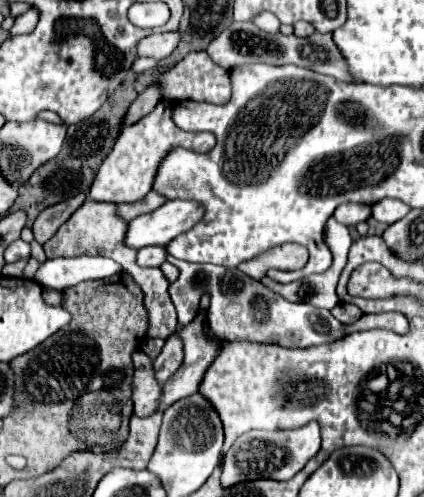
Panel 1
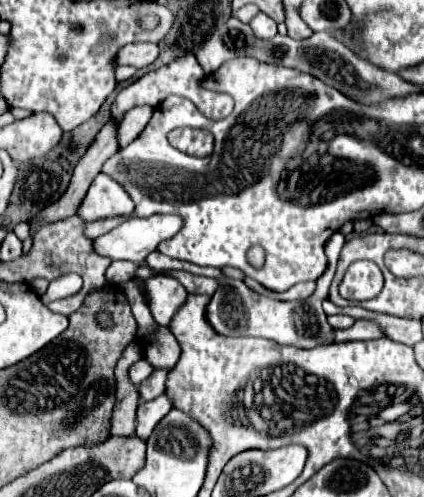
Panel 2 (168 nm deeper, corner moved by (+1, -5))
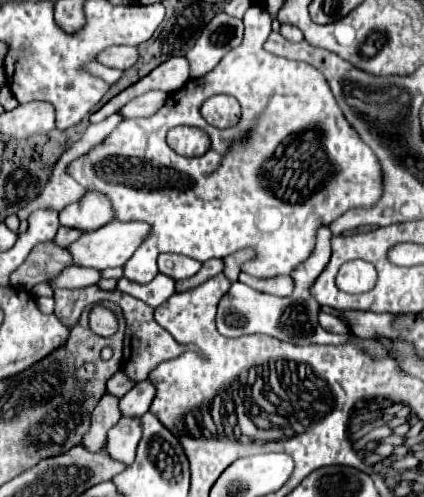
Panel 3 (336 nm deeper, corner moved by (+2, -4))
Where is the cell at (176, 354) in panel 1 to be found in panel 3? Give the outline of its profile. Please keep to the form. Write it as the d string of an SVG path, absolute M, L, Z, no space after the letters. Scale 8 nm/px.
M150 379L136 383L134 389L130 389L120 399L122 415L128 415L128 417L140 417L140 415L144 415L150 409L150 405L154 401L154 395L156 395L156 387L152 385Z

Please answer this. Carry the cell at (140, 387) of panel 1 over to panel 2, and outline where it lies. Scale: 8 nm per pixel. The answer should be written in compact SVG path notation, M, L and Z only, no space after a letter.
M129 344L115 368L115 408L111 416L111 436L133 436L135 434L135 412L139 406L139 392L127 378L127 370L141 358L141 348Z

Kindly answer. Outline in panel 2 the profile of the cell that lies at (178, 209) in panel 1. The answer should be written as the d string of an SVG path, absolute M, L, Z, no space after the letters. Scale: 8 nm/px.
M155 214L149 218L129 218L123 224L119 224L117 228L113 228L111 232L95 238L93 250L99 256L105 256L109 260L129 260L135 264L143 264L147 254L151 254L159 242L173 238L181 226L183 226L183 220L175 214Z

